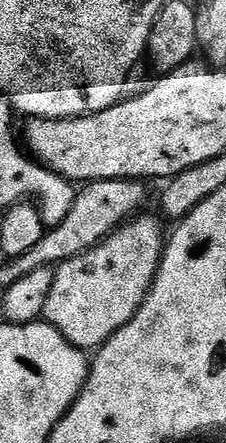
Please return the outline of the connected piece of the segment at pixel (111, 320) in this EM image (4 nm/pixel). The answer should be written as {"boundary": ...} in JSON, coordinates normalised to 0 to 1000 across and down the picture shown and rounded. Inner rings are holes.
{"boundary":[[[606,485],[394,569],[288,587],[243,607],[239,646],[221,673],[204,673],[190,720],[239,734],[332,786],[442,788],[509,749],[558,736],[558,727],[575,727],[575,718],[593,718],[655,670],[735,549],[735,524],[708,517],[712,499],[655,485]]]}

